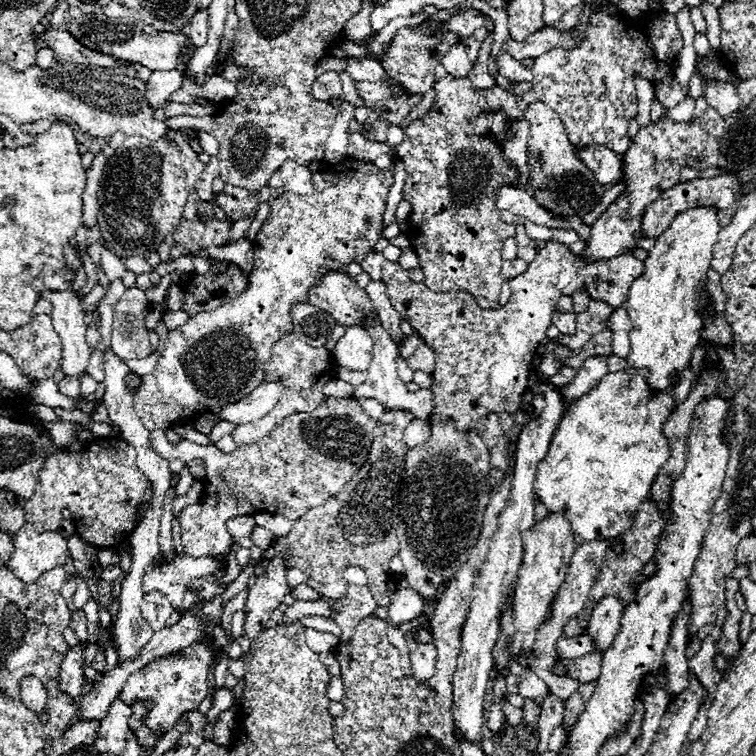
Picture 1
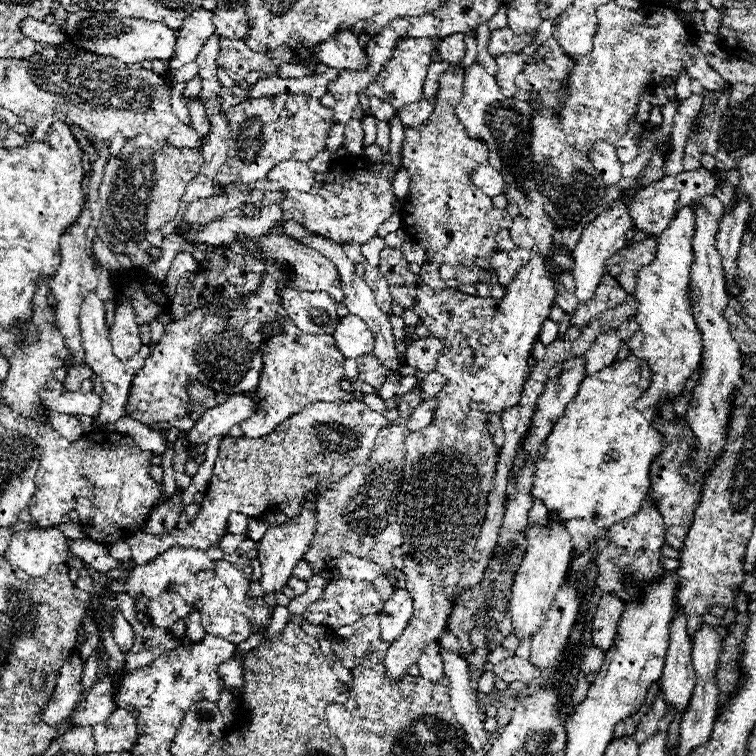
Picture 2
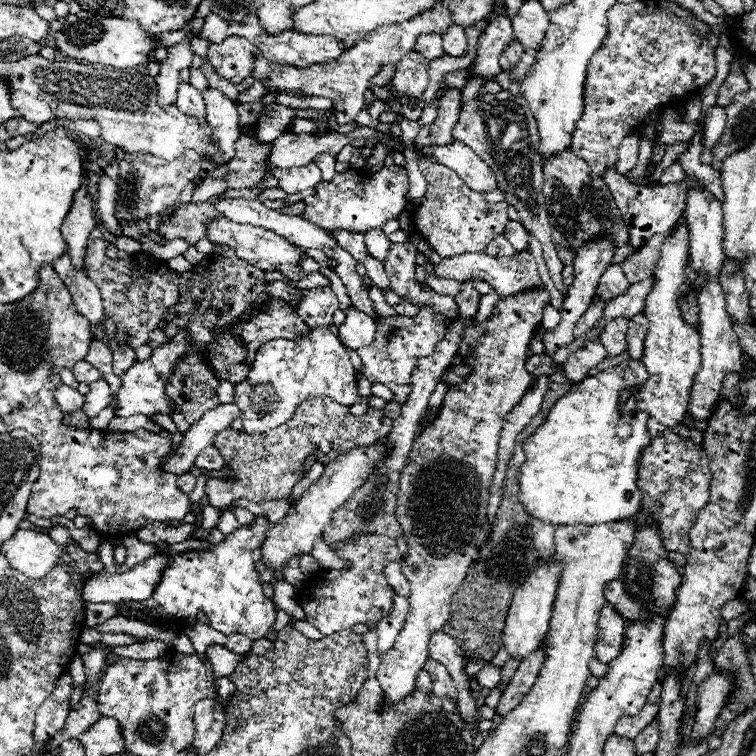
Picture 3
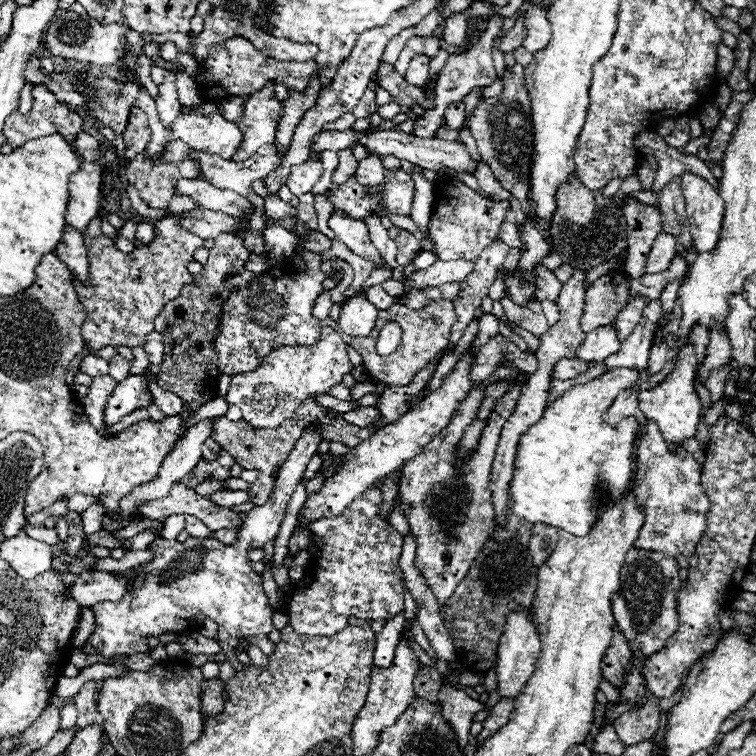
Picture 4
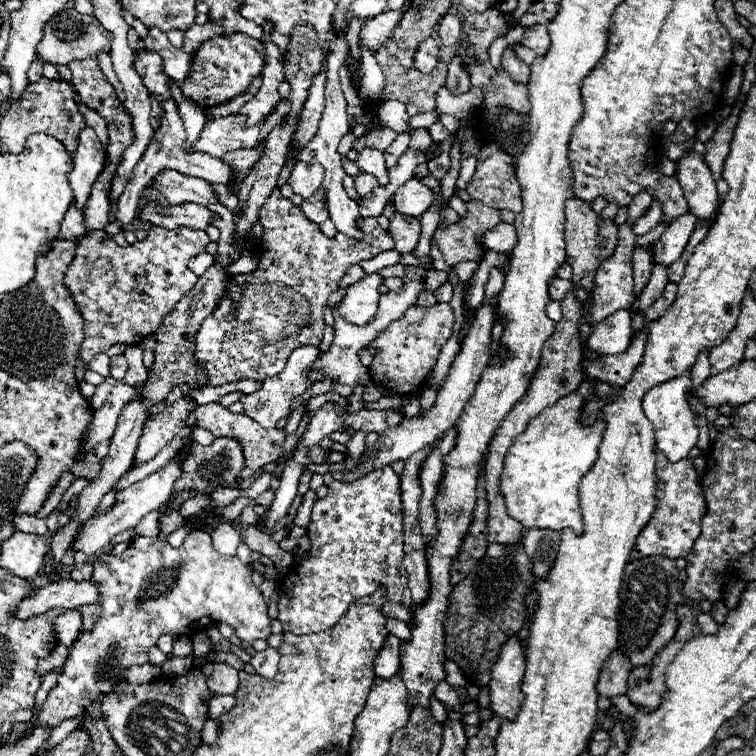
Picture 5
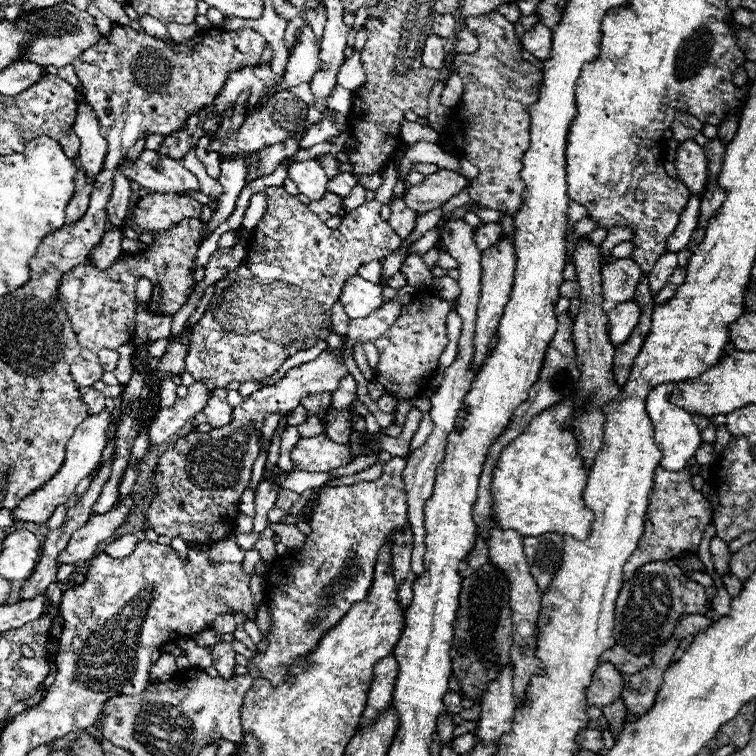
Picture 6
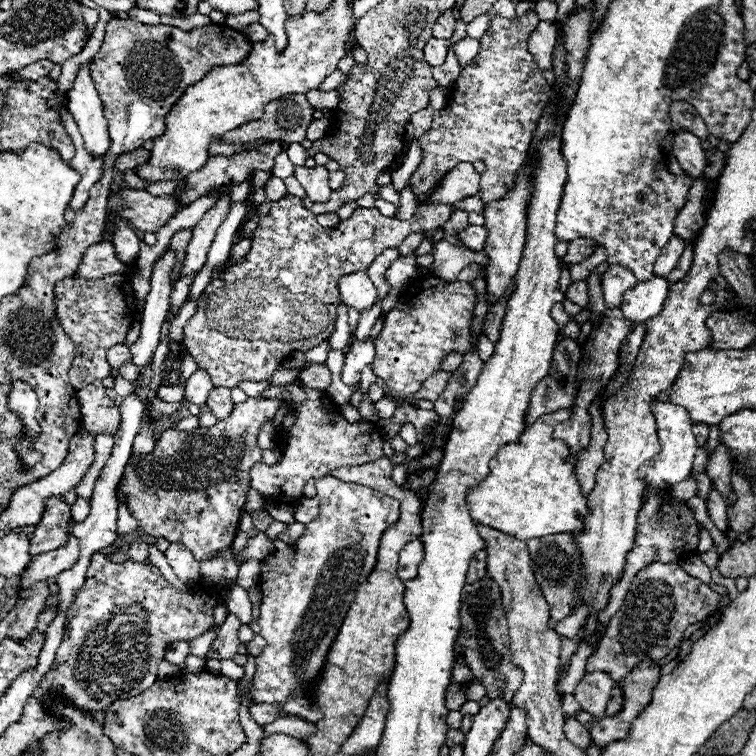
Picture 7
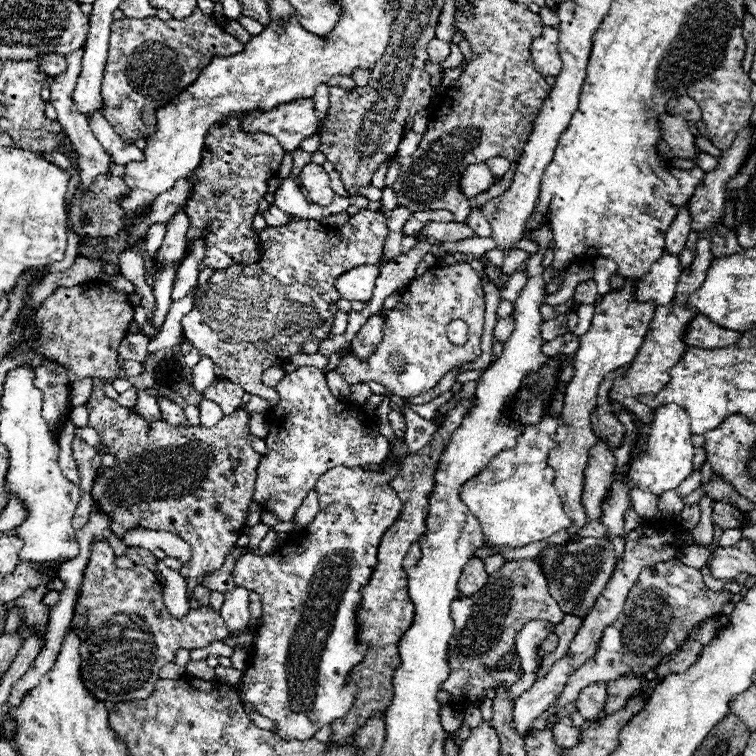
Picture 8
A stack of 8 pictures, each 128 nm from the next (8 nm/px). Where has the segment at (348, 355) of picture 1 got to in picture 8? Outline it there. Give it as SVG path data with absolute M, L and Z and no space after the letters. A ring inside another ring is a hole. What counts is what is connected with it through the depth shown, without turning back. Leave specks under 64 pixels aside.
M378 264L352 268L350 272L344 272L344 276L340 276L336 280L336 290L340 292L340 296L344 300L368 302L368 300L372 300L379 269Z

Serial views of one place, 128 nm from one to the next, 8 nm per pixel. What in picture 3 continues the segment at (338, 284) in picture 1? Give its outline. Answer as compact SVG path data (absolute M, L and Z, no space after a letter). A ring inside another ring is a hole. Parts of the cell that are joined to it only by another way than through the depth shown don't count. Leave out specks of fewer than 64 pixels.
M220 218L220 220L210 222L206 236L208 236L208 240L212 240L216 244L226 244L226 246L234 248L242 260L248 260L250 264L254 264L260 270L278 270L282 276L286 276L292 282L296 282L304 276L304 270L300 268L300 260L306 258L308 254L302 252L302 248L292 246L288 240L276 236L274 232L256 228L256 226L248 226L248 224L232 224L232 220Z

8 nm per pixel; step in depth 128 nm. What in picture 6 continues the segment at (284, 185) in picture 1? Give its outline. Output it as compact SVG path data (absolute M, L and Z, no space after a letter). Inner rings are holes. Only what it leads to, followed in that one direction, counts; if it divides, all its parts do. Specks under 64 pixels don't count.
M316 160L292 164L288 176L298 186L300 194L308 196L310 200L320 200L326 192L328 176L326 176L326 170L322 168L322 164Z

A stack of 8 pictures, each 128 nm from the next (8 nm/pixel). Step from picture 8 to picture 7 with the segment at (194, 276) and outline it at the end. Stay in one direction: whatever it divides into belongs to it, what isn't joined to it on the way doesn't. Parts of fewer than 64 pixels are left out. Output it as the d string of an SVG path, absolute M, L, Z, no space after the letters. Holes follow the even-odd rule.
M226 184L220 194L218 194L218 200L216 204L202 216L202 220L196 224L194 232L192 232L192 238L188 242L188 248L186 248L186 258L182 262L182 272L180 276L184 274L190 274L190 272L198 272L204 262L206 262L206 254L208 254L208 248L212 246L212 240L214 240L214 234L218 230L218 226L228 218L228 212L230 212L230 190L232 186Z

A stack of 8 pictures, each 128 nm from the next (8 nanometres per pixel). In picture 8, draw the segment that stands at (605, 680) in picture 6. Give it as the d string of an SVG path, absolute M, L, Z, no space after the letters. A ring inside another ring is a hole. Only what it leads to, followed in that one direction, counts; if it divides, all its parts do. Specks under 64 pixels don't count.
M590 684L576 698L576 708L586 720L596 720L604 712L606 698L606 684Z

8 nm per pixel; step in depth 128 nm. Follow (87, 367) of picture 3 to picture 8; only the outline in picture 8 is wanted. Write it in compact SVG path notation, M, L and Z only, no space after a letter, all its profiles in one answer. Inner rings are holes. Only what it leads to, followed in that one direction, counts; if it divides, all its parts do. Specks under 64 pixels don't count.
M128 334L118 348L118 358L120 360L136 360L142 364L148 354L146 346L148 346L148 338L144 334Z

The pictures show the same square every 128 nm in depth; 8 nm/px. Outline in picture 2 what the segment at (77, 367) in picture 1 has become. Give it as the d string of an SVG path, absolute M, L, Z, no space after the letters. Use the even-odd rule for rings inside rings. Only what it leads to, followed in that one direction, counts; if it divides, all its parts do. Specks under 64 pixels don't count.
M72 224L64 232L64 236L60 240L60 254L62 254L60 266L54 272L54 276L48 280L50 292L56 298L56 326L58 326L58 330L66 338L68 352L70 352L70 366L76 366L76 364L82 364L84 362L84 348L82 348L82 340L80 340L78 312L80 312L80 304L84 302L84 296L98 286L98 278L96 278L92 260L90 260L90 256L84 250L84 244L86 244L84 230L80 226L76 226L76 224Z

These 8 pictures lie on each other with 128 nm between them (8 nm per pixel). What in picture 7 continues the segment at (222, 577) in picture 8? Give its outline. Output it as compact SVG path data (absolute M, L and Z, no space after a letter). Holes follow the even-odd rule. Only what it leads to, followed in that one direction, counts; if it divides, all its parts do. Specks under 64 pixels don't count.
M258 532L254 538L250 538L246 550L242 550L238 554L238 560L246 560L246 558L256 558L256 560L266 560L270 554L274 554L274 542L266 536L266 532Z

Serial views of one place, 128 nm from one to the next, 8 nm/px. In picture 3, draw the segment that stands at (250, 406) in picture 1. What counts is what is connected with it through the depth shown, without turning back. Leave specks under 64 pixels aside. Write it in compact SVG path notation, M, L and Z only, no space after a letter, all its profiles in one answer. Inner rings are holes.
M220 404L220 406L204 412L204 416L188 428L176 454L164 466L164 472L174 472L178 476L186 474L190 470L190 466L196 462L196 456L204 448L212 446L216 434L226 430L232 424L232 420L238 418L240 414L242 412L236 404Z

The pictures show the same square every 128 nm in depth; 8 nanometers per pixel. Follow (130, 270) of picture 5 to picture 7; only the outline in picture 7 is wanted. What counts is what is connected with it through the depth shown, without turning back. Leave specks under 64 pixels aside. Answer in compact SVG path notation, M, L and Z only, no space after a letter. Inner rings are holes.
M184 228L184 230L178 230L178 232L172 236L170 244L168 244L168 250L170 250L170 252L176 252L176 268L172 270L172 284L176 282L180 270L182 270L182 260L184 260L184 256L186 256L186 244L190 242L190 238L192 238L192 228ZM112 274L100 280L68 276L54 288L54 306L64 332L76 344L76 356L70 368L70 384L80 390L94 380L108 378L112 368L106 360L106 350L116 344L124 344L126 332L134 320L134 290L130 280L122 274Z

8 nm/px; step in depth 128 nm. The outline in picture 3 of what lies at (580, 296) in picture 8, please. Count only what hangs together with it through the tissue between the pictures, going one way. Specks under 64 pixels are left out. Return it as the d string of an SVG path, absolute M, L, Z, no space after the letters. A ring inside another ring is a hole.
M476 252L476 254L464 254L464 256L456 256L456 258L448 258L448 260L442 260L438 266L434 266L434 272L436 276L440 278L452 278L452 280L458 280L458 282L464 282L464 280L470 280L470 278L476 278L476 280L484 280L488 282L500 296L514 296L522 290L528 290L536 284L540 284L540 276L538 276L538 270L536 270L536 260L532 254L528 252L520 252L520 254L514 254L514 256L504 256L504 260L496 260L496 258L490 258L488 254L484 252Z

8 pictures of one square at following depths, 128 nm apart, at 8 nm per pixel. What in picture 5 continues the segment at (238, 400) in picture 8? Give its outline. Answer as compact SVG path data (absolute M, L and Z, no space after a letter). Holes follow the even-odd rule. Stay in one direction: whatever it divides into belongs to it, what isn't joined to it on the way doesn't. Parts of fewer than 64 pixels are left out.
M212 402L212 404L204 404L204 406L198 406L196 412L196 424L204 430L210 430L214 436L232 436L234 440L240 440L240 446L242 446L242 454L244 454L244 472L242 472L242 478L248 478L252 476L260 466L264 464L270 464L274 460L278 460L278 456L282 454L282 444L284 444L284 436L286 432L284 430L278 430L278 428L262 428L258 422L250 420L248 416L244 414L232 414L228 412L226 408L222 408L218 402Z

